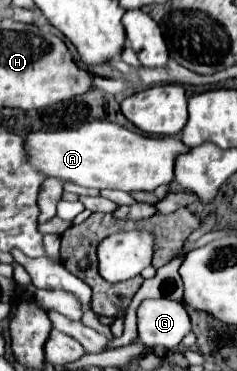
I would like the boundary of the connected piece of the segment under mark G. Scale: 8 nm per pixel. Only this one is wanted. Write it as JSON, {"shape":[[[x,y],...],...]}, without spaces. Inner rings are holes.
{"shape":[[[145,299],[137,309],[139,341],[149,347],[163,345],[171,349],[179,345],[189,331],[191,321],[187,309],[179,301]]]}

